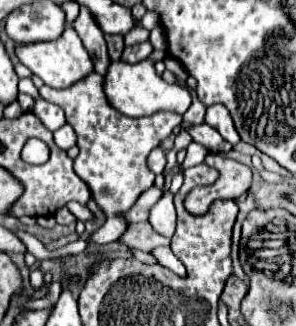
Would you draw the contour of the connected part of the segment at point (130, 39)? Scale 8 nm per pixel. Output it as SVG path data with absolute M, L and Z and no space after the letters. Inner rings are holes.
M132 27L126 35L124 35L124 43L126 45L136 45L136 43L142 43L142 41L148 41L148 31L144 27Z

